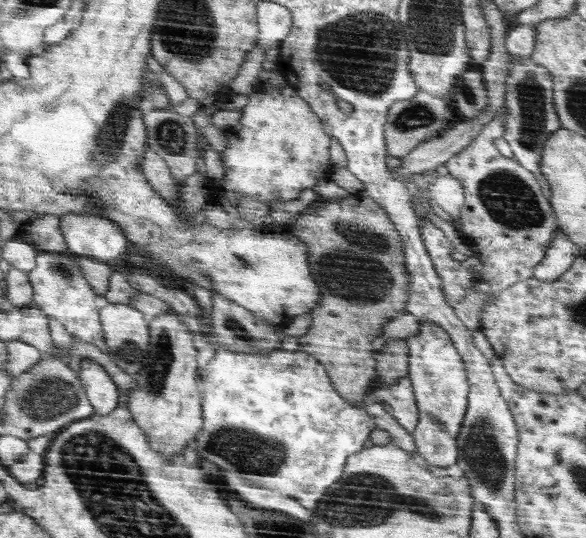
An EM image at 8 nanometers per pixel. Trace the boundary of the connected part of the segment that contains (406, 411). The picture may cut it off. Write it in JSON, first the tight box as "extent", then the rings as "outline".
{"extent":[197,345,418,510],"outline":[[[217,345],[212,358],[207,358],[202,372],[203,379],[203,416],[205,426],[199,432],[197,454],[203,460],[209,460],[223,470],[237,472],[247,482],[255,486],[263,486],[269,490],[277,490],[283,496],[291,496],[298,504],[315,510],[321,496],[334,483],[342,479],[341,472],[349,457],[363,451],[365,440],[369,440],[377,424],[368,412],[371,401],[385,402],[394,410],[396,421],[409,434],[418,424],[417,395],[413,381],[403,378],[393,387],[371,384],[366,399],[359,404],[350,402],[334,388],[325,366],[311,356],[310,353],[298,351],[267,352],[267,354],[251,354],[247,352],[231,352],[230,349]]]}

